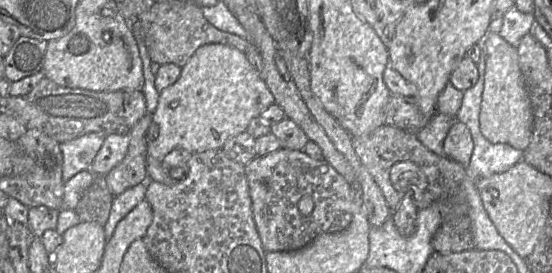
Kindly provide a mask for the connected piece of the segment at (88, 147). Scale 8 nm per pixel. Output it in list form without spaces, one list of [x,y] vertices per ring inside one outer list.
[[[92,132],[60,144],[64,182],[83,170],[89,170],[105,137],[100,133]]]

